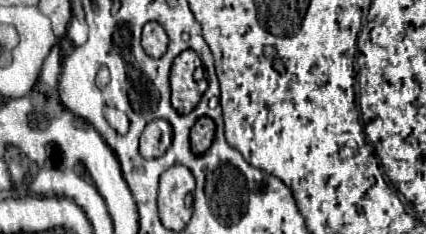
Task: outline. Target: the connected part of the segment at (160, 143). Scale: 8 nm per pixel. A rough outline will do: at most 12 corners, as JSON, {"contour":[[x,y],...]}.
{"contour":[[168,120],[150,122],[140,136],[140,154],[158,158],[172,144]]}

